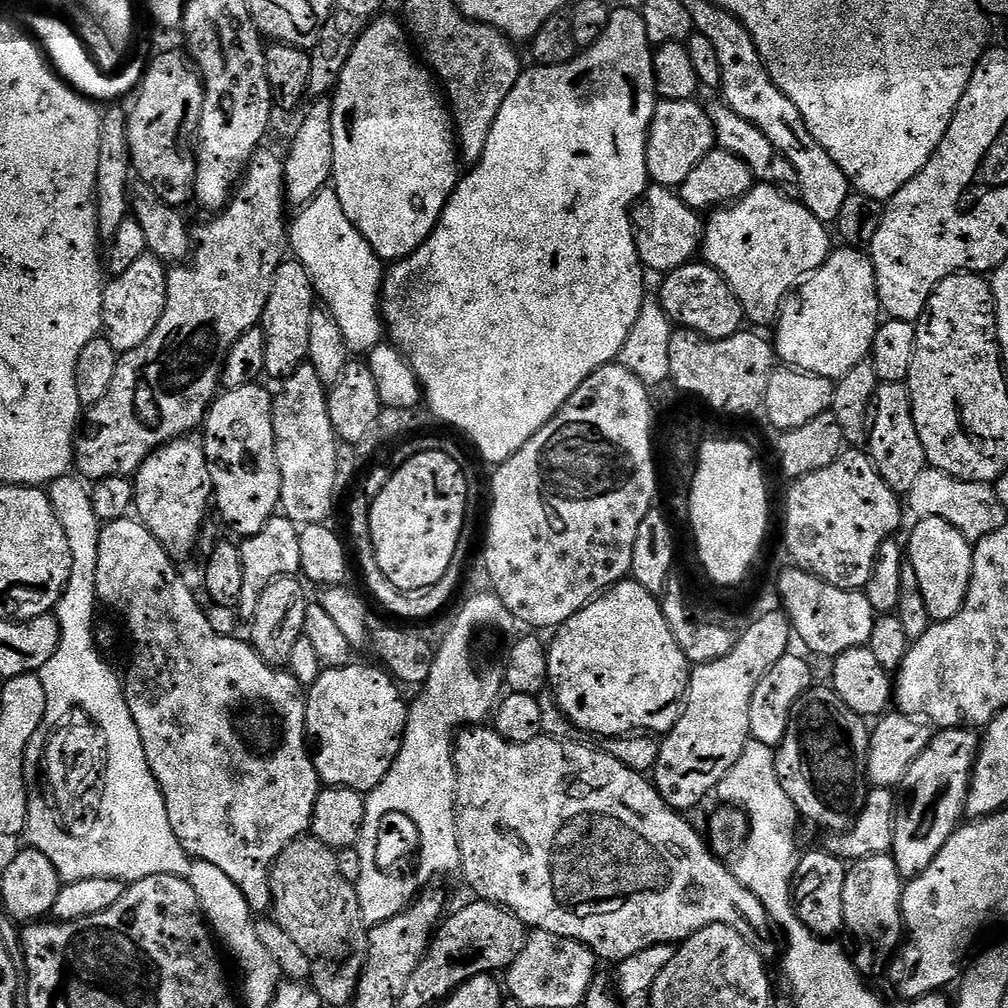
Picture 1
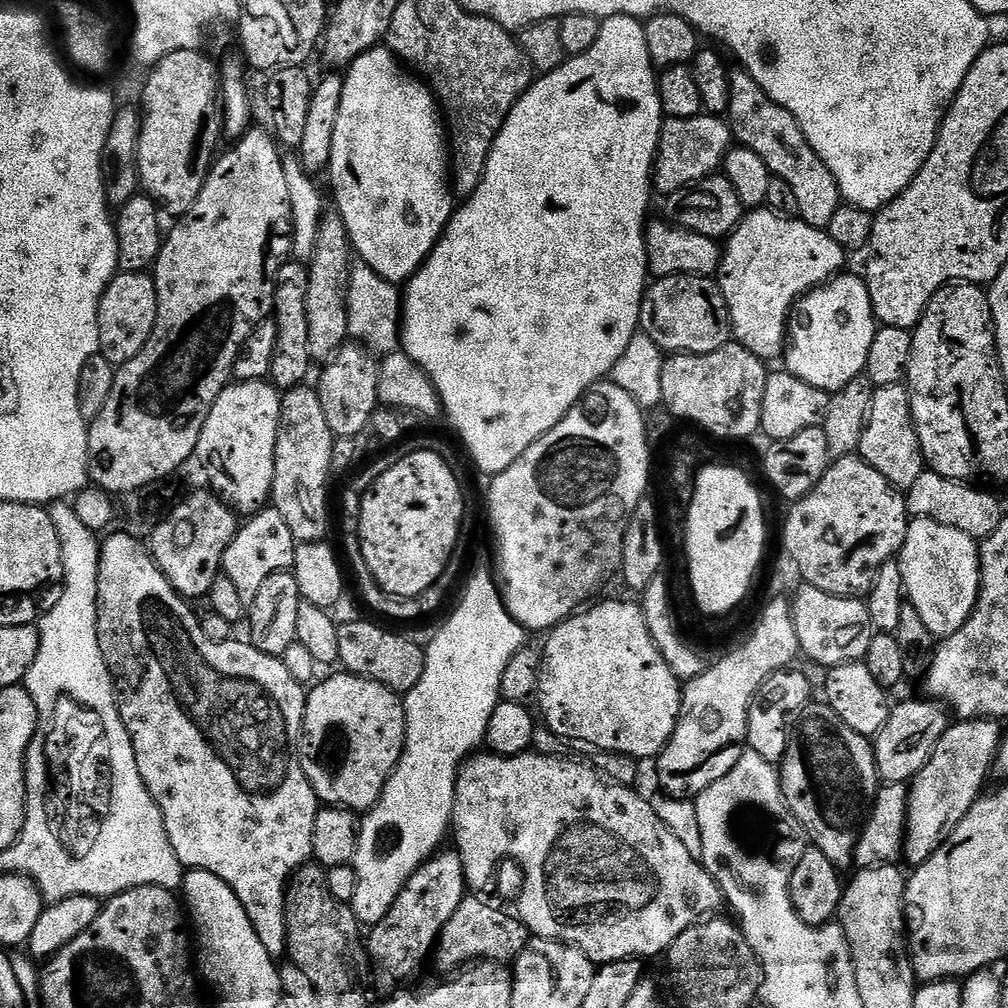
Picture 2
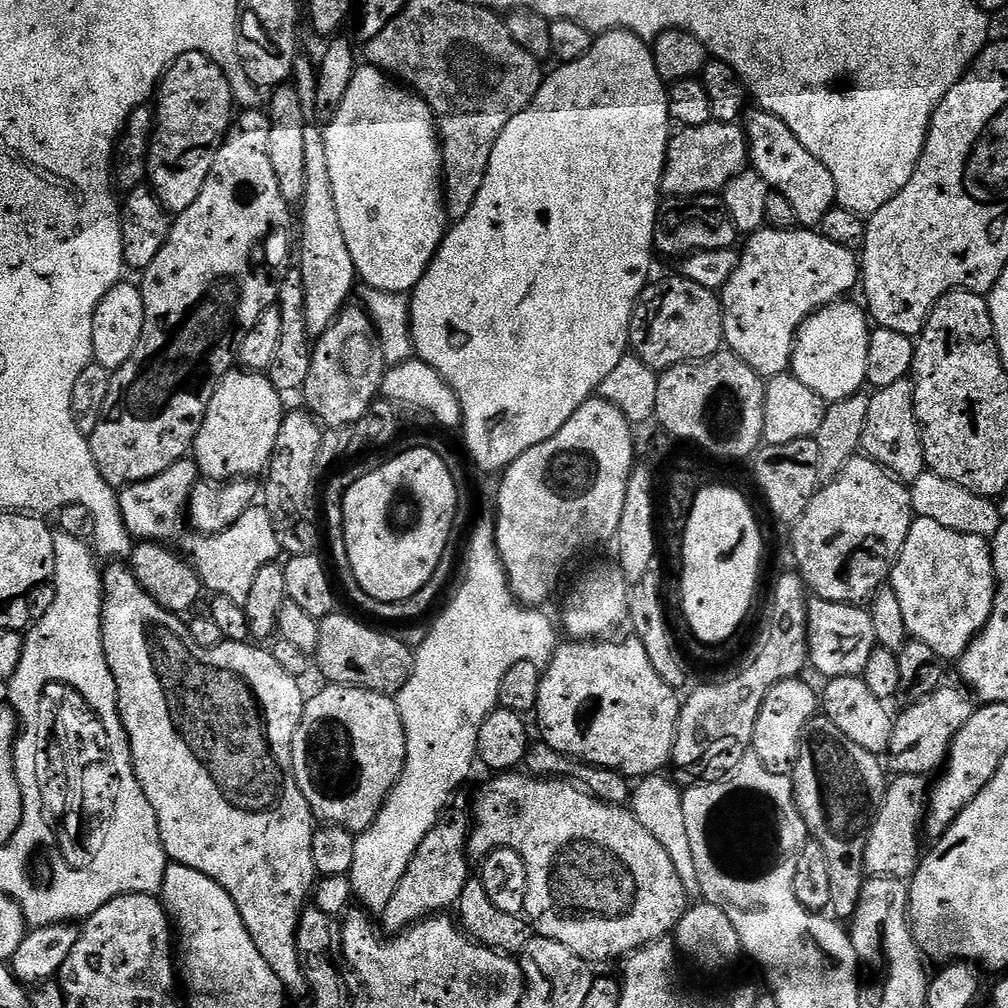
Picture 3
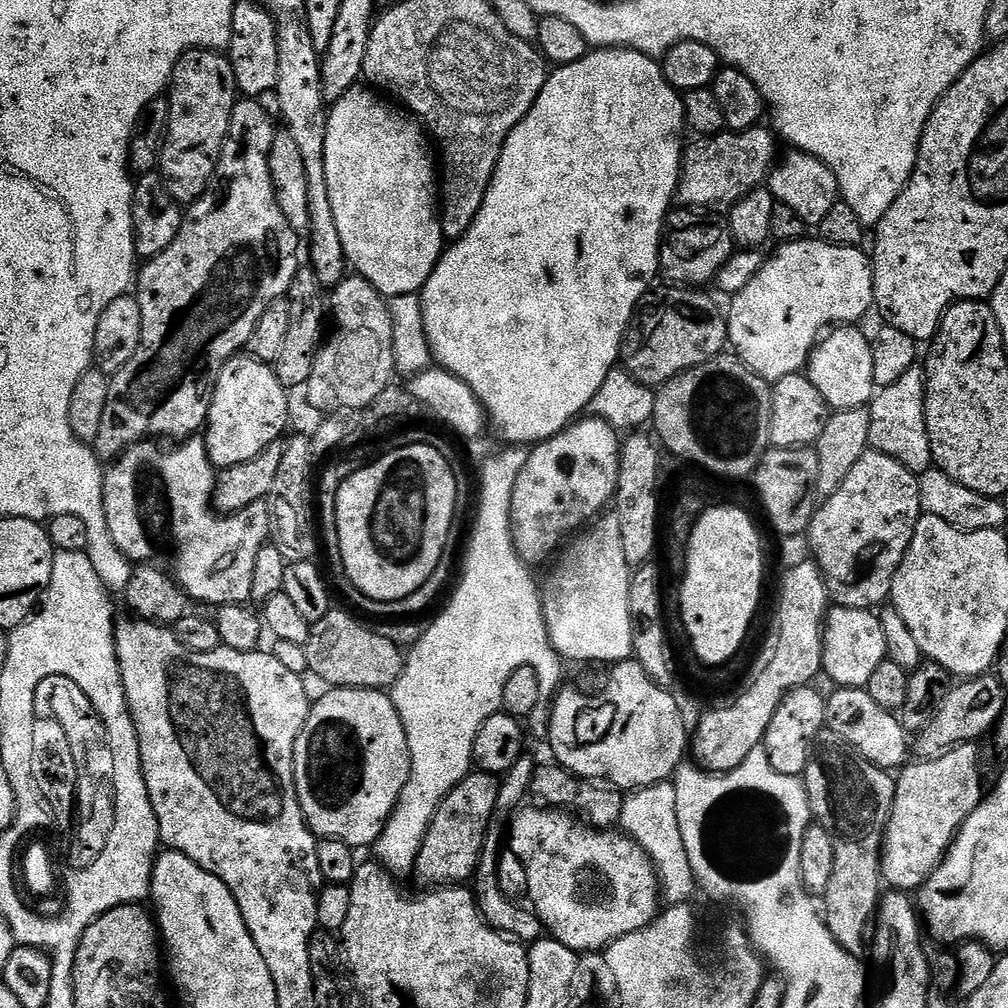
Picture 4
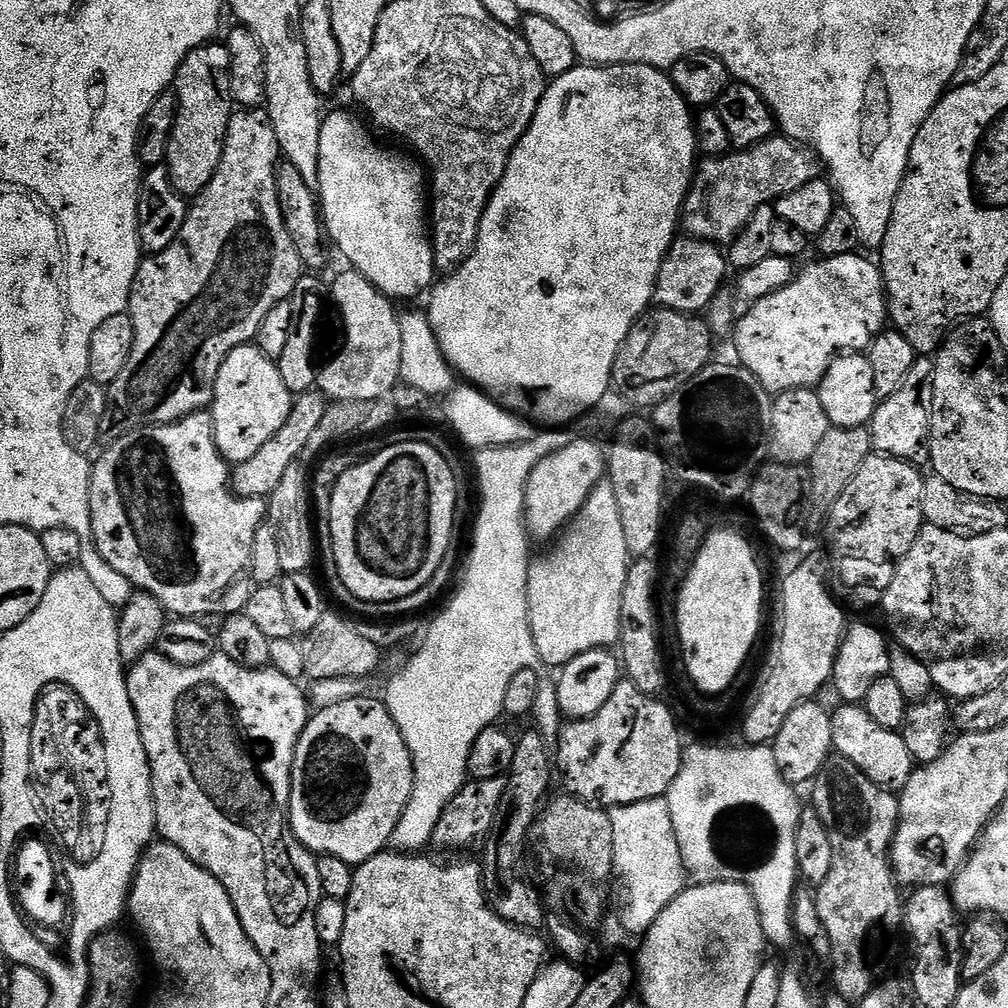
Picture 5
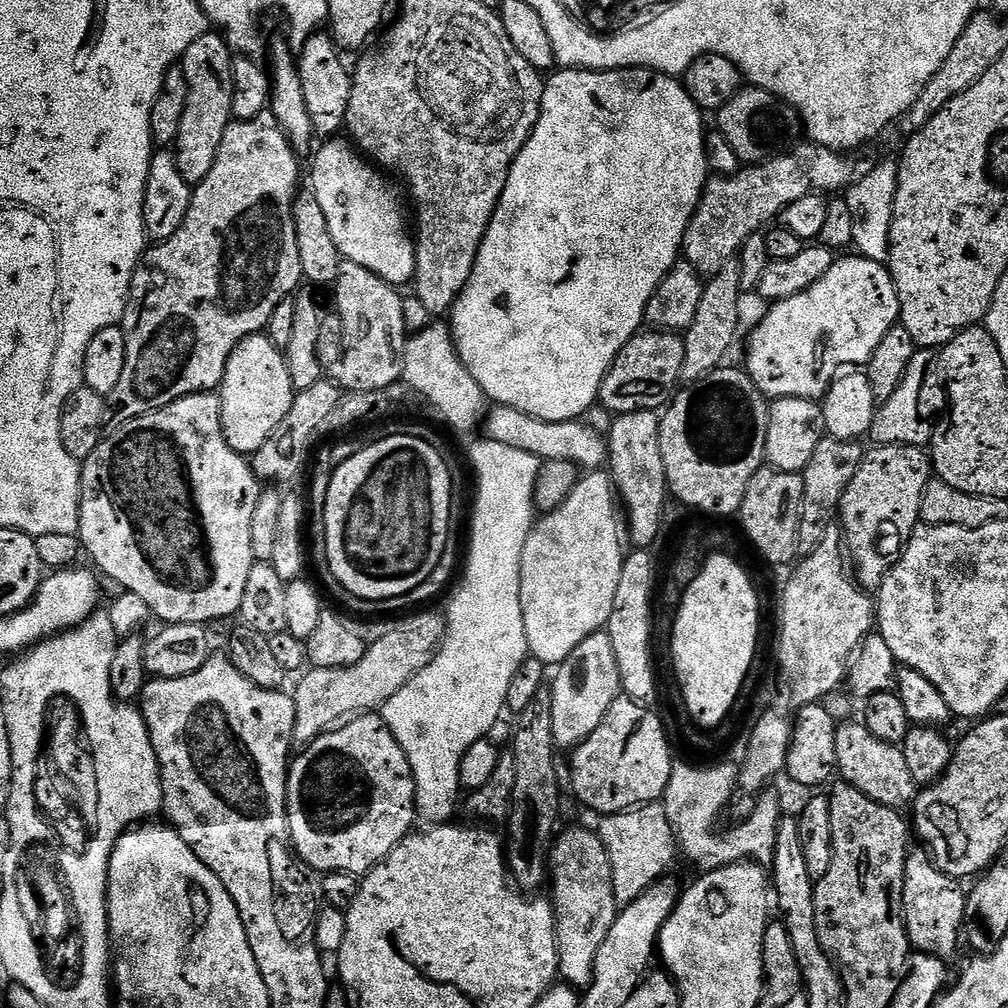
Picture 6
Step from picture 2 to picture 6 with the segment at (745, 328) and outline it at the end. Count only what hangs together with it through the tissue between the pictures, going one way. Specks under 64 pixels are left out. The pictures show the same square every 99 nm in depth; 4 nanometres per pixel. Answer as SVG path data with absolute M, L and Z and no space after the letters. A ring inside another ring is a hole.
M850 254L841 255L841 260L840 257L833 259L830 270L826 270L826 274L822 274L822 278L818 278L818 282L814 282L814 286L802 290L802 294L794 294L794 298L775 301L769 307L772 309L761 318L760 325L753 330L752 337L748 340L748 364L746 363L746 371L748 377L756 383L762 395L772 400L781 400L782 398L820 400L828 392L828 385L845 370L852 370L857 366L867 366L874 354L874 350L878 350L878 342L882 342L882 338L886 338L886 334L891 328L897 327L900 319L900 303L898 302L898 290L892 281L892 273L879 260L871 260L859 254L846 255Z

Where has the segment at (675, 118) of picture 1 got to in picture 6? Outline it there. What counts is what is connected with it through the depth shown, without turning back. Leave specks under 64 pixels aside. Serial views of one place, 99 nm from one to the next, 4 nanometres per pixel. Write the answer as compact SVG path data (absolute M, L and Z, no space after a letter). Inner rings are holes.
M800 142L787 154L771 156L769 160L763 160L760 164L749 164L741 167L740 171L733 176L713 175L704 187L704 193L700 204L696 208L694 218L684 235L684 246L682 249L683 259L690 266L700 271L701 276L710 278L726 266L726 262L737 259L740 249L744 247L746 238L750 238L755 232L761 231L765 226L771 225L779 217L790 202L798 202L798 198L806 198L813 194L839 193L847 189L853 183L852 164L845 153L811 142Z

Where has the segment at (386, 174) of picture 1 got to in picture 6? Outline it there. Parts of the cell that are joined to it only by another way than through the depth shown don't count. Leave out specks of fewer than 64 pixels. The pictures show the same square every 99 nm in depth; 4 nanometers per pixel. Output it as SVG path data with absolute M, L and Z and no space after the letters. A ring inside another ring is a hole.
M328 138L323 141L324 144L316 152L316 157L312 160L312 184L310 191L318 198L318 203L322 205L322 211L326 213L326 223L330 226L330 235L334 238L334 246L338 246L341 257L350 262L354 262L358 266L366 266L366 270L370 270L374 274L378 274L378 278L382 278L393 286L401 286L400 284L411 285L416 274L416 242L410 235L410 224L404 221L404 208L400 205L400 200L396 197L396 192L392 189L393 181L379 167L373 166L347 139Z

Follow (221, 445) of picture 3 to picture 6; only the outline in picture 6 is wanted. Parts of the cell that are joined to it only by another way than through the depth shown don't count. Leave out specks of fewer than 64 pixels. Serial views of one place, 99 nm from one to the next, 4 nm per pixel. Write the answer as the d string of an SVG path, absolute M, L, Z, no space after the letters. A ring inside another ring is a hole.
M267 334L248 336L230 354L218 395L226 442L241 454L257 452L262 442L274 434L278 422L290 414L294 389L285 353L270 342Z

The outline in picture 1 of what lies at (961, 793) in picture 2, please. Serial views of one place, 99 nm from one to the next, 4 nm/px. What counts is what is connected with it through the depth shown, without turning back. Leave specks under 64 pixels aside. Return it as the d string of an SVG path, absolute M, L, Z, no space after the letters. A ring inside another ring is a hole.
M970 728L937 731L928 743L928 748L918 754L900 781L890 855L901 877L911 878L926 870L926 866L938 858L938 850L942 850L956 829L961 827L960 815L968 804L968 784L972 781L976 755L980 753L980 742L981 737Z

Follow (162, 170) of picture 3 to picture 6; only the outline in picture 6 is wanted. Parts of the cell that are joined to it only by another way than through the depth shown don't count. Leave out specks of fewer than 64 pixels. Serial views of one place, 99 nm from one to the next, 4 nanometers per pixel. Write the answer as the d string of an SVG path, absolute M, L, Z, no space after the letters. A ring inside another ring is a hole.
M205 30L202 38L188 44L182 57L182 67L186 74L188 97L186 98L186 114L182 114L182 130L178 130L178 138L174 145L178 170L182 170L182 178L193 186L202 182L206 174L210 174L210 166L214 166L214 158L218 154L218 146L222 146L222 134L226 134L232 123L232 62L234 53L225 42L224 37L216 30Z

